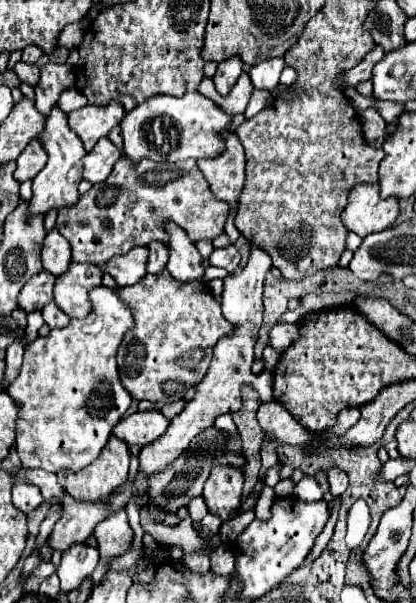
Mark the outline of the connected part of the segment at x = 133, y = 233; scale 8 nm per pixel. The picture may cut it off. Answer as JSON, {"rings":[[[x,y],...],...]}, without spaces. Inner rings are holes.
{"rings":[[[122,157],[106,181],[92,185],[76,205],[68,205],[58,211],[56,227],[70,243],[74,263],[102,265],[114,255],[124,255],[154,239],[166,243],[166,233],[162,229],[166,219],[172,219],[186,229],[192,243],[214,239],[224,231],[226,213],[228,205],[214,197],[196,161],[170,165],[154,163],[150,159],[134,163]],[[130,195],[136,195],[136,199],[130,199]]]}

